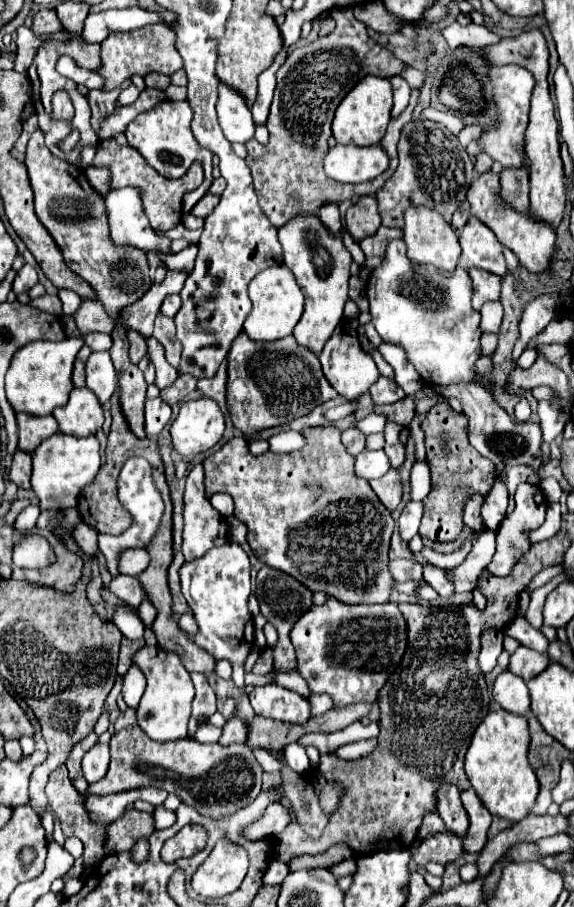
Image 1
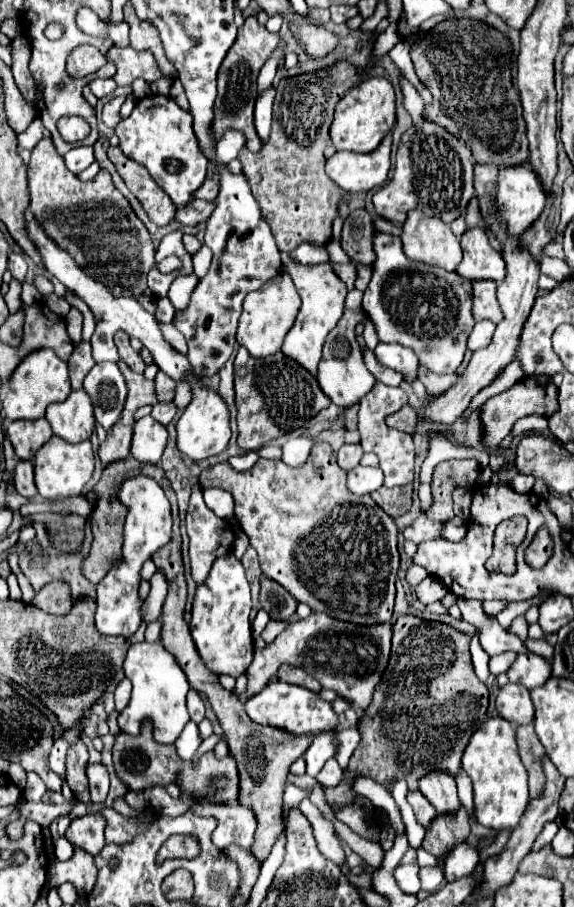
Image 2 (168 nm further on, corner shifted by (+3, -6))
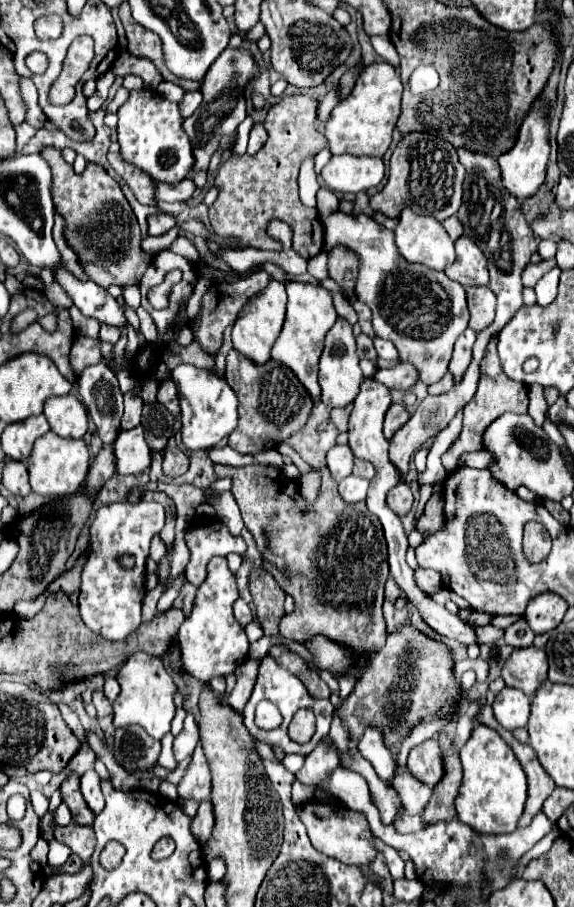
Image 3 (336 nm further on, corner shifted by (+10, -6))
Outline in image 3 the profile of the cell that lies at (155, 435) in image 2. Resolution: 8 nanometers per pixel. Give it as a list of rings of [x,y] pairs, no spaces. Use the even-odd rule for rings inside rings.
[[[142,426],[122,430],[114,442],[116,470],[118,474],[140,474],[152,464],[152,450],[146,446]]]

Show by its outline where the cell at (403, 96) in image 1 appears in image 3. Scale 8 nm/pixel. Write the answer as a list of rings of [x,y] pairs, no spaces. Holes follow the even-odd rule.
[[[332,156],[330,162],[324,166],[322,170],[322,180],[326,182],[326,186],[332,190],[332,192],[338,192],[338,194],[346,194],[346,192],[352,192],[352,194],[358,194],[360,190],[368,190],[368,188],[374,188],[382,182],[384,178],[384,164],[382,164],[382,158],[368,158],[368,156]]]

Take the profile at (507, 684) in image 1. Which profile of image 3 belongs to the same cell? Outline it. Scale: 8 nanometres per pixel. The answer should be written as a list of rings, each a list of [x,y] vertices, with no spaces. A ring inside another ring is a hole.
[[[504,688],[496,698],[494,698],[494,716],[504,726],[506,730],[516,730],[524,728],[528,724],[528,714],[530,714],[530,696],[526,696],[518,688]]]

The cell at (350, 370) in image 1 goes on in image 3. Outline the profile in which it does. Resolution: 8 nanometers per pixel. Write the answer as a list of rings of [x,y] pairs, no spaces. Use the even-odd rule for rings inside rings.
[[[338,318],[336,324],[328,330],[326,340],[324,340],[324,350],[320,356],[320,372],[318,372],[318,382],[322,388],[322,396],[320,400],[328,406],[328,408],[344,408],[348,406],[360,390],[360,384],[364,382],[364,374],[358,366],[358,354],[356,354],[356,342],[354,342],[354,334],[352,334],[352,326],[346,318]]]

